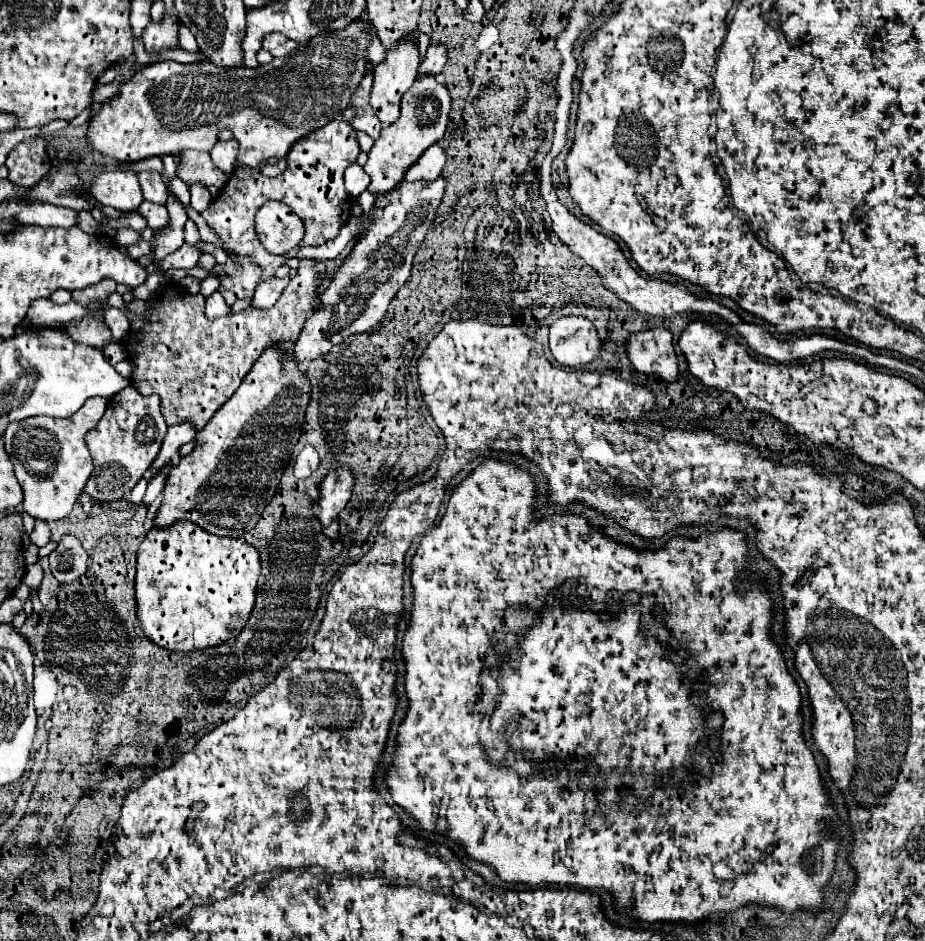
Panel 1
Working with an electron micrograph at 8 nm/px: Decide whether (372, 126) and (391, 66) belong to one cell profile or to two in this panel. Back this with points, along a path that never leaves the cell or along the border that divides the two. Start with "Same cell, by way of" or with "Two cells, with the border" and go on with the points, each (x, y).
Two cells, with the border (373, 65), (373, 87), (369, 102), (376, 117), (382, 122), (383, 126)

